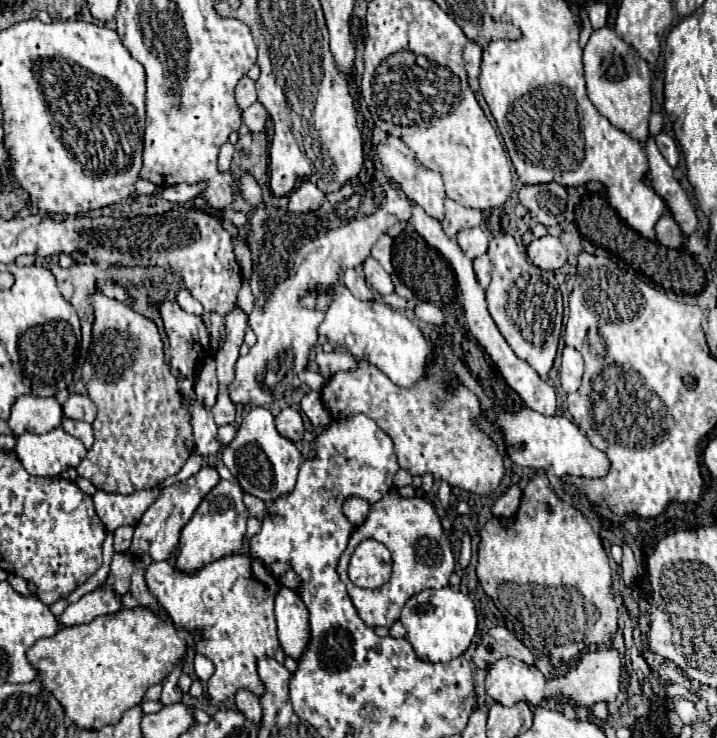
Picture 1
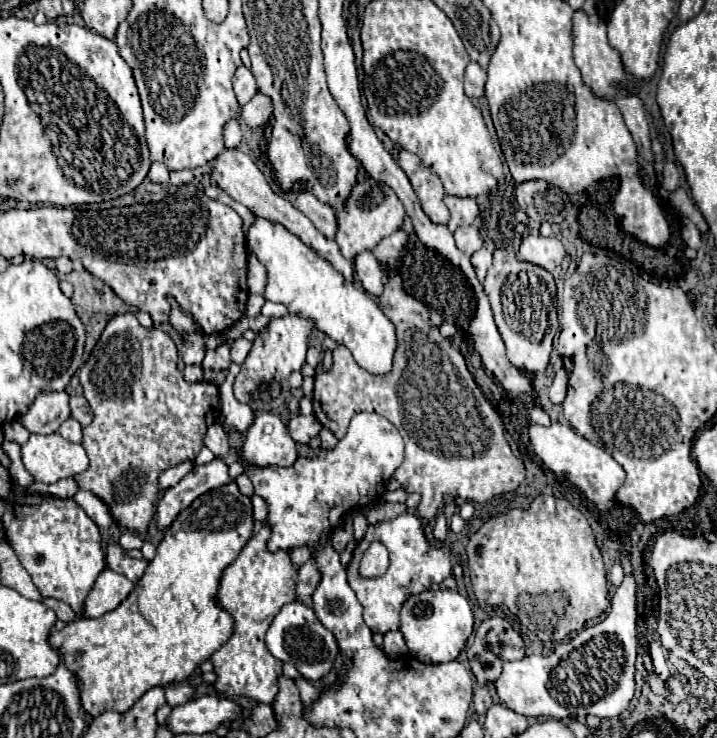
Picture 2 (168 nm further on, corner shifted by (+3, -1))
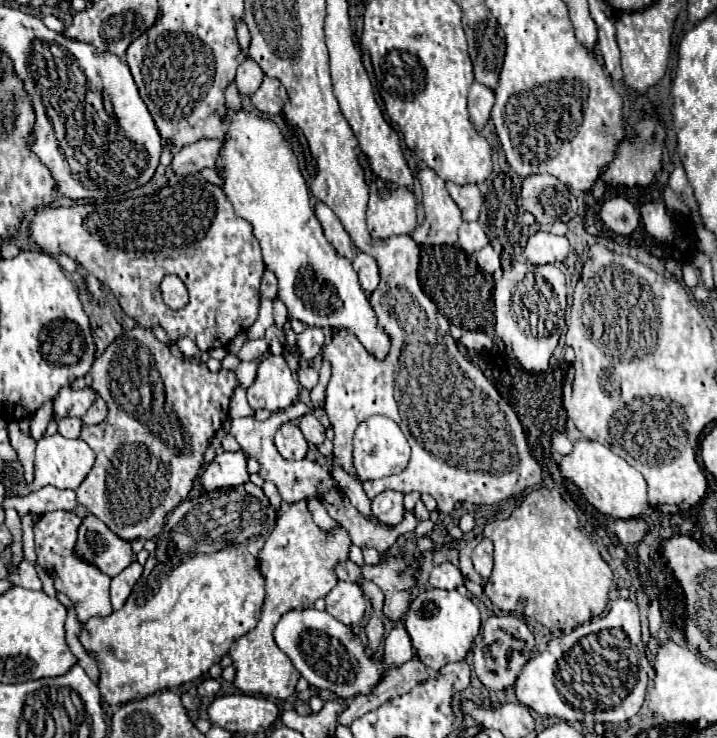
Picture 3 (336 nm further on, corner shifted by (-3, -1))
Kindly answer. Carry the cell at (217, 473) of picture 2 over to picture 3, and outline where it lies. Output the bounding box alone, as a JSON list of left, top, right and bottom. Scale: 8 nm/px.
[199,452,249,492]

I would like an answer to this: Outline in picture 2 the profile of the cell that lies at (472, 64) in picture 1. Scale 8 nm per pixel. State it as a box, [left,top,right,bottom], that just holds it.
[465,62,487,98]

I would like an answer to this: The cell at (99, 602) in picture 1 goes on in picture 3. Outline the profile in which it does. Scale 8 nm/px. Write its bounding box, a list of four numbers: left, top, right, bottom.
[111,562,143,610]

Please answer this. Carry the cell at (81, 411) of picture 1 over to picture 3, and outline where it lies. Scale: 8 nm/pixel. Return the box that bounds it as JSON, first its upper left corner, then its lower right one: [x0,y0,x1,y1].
[81,398,107,426]

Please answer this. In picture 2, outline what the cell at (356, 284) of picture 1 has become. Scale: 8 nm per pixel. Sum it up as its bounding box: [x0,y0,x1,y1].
[211,148,353,280]

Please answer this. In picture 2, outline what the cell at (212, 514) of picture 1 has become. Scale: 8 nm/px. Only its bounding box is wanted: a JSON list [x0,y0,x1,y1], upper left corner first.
[49,482,253,718]

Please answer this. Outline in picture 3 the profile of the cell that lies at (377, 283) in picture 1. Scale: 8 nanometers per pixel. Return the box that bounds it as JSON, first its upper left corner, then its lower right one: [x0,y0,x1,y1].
[353,252,381,292]

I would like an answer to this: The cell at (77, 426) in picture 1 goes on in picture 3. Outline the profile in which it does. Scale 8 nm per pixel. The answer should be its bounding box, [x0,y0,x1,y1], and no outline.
[59,418,83,438]

